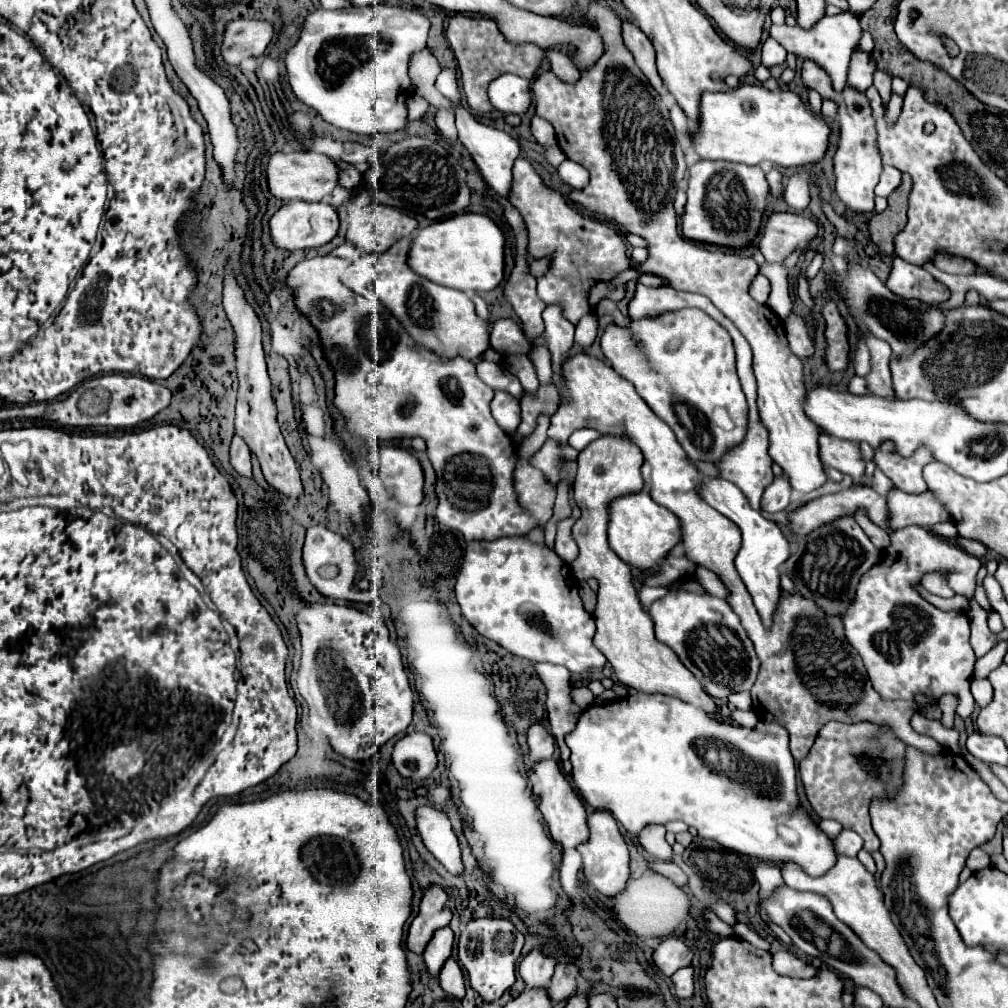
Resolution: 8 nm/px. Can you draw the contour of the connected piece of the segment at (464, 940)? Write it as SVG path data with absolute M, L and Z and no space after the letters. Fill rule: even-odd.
M476 919L462 927L460 943L458 943L458 959L464 971L468 973L470 987L486 1001L496 1001L504 995L504 991L516 981L514 965L520 957L524 945L524 935L518 933L518 929L506 921L506 919Z

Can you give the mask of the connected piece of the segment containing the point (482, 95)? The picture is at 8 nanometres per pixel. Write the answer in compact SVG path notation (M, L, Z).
M454 15L446 29L446 39L456 55L458 69L462 75L462 89L466 93L468 105L478 113L494 111L494 107L488 101L486 89L492 79L496 79L502 73L516 73L524 79L532 79L538 71L540 61L544 59L544 51L536 49L532 45L514 45L510 43L498 29L498 23L488 17L466 17L466 15Z

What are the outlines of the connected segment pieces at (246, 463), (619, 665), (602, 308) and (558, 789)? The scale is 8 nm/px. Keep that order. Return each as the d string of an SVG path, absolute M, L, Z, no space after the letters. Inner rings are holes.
M234 435L232 439L232 447L230 447L230 465L234 467L234 471L240 477L250 479L252 477L252 463L250 463L250 449L246 447L246 443Z
M600 435L584 451L580 451L578 459L578 475L572 487L574 501L578 503L582 517L572 527L572 537L580 547L578 559L570 565L576 579L594 577L600 583L598 589L598 605L596 605L596 635L594 645L604 653L608 663L614 669L618 683L642 691L652 693L656 689L664 695L676 695L694 707L700 707L716 721L722 721L722 715L716 709L714 699L700 687L696 677L676 659L676 653L668 649L668 645L660 643L654 637L654 623L650 615L640 607L636 589L632 585L632 575L628 563L624 563L608 545L606 525L608 525L608 503L620 495L628 495L640 491L644 487L644 479L640 475L642 455L634 443L628 439L620 439L620 435Z
M605 299L601 301L596 309L596 313L599 316L603 316L606 314L612 315L614 317L614 321L618 325L622 325L622 327L627 327L628 326L628 320L622 315L621 317L621 312L617 308L616 303L612 302L611 300Z
M548 759L548 761L540 761L534 765L534 795L540 797L540 811L544 815L544 821L550 829L550 835L552 839L562 845L564 849L576 849L580 843L586 843L588 841L588 815L586 815L586 809L584 809L584 803L580 801L580 797L574 793L572 785L568 783L568 779L562 775L558 763L554 759Z

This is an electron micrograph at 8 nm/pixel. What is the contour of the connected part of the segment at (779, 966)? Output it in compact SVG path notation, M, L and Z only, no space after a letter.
M786 949L774 953L774 957L772 957L772 967L774 967L774 971L780 973L780 975L798 977L798 979L806 979L806 977L812 977L812 975L814 975L814 971L812 971L802 959L798 959L796 955L792 955L792 953L786 951Z

